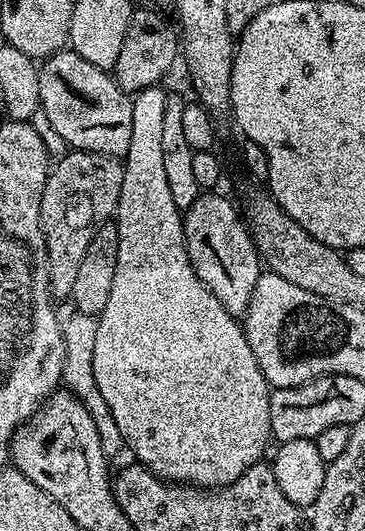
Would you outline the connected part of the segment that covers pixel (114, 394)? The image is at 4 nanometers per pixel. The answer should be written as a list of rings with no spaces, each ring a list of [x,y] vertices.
[[[161,85],[146,86],[138,94],[132,98],[132,140],[128,144],[128,152],[122,162],[122,183],[120,184],[120,200],[116,211],[116,225],[118,227],[118,235],[120,236],[120,248],[116,252],[116,277],[112,280],[112,292],[108,295],[108,304],[104,304],[104,312],[97,315],[98,327],[96,328],[96,349],[92,352],[92,372],[96,376],[96,384],[100,388],[100,396],[104,396],[104,400],[108,404],[108,412],[112,412],[112,420],[116,420],[116,428],[120,428],[120,436],[122,437],[123,447],[127,451],[131,450],[135,454],[137,461],[141,465],[148,467],[158,478],[164,479],[166,482],[175,484],[193,484],[199,488],[217,488],[227,486],[240,476],[244,476],[244,472],[248,472],[248,468],[252,468],[252,464],[263,461],[262,453],[266,450],[266,445],[272,442],[270,432],[270,395],[272,387],[267,384],[264,372],[260,372],[260,364],[256,364],[256,356],[252,356],[252,348],[246,339],[246,331],[243,323],[239,321],[235,315],[227,312],[224,304],[220,304],[220,300],[216,300],[216,296],[212,296],[212,292],[208,292],[208,288],[200,280],[200,276],[196,276],[196,272],[192,268],[192,260],[188,260],[188,248],[184,240],[184,228],[182,220],[184,217],[183,211],[179,210],[176,200],[172,200],[172,192],[168,189],[168,176],[164,173],[164,108],[166,107],[167,91],[162,91]]]

